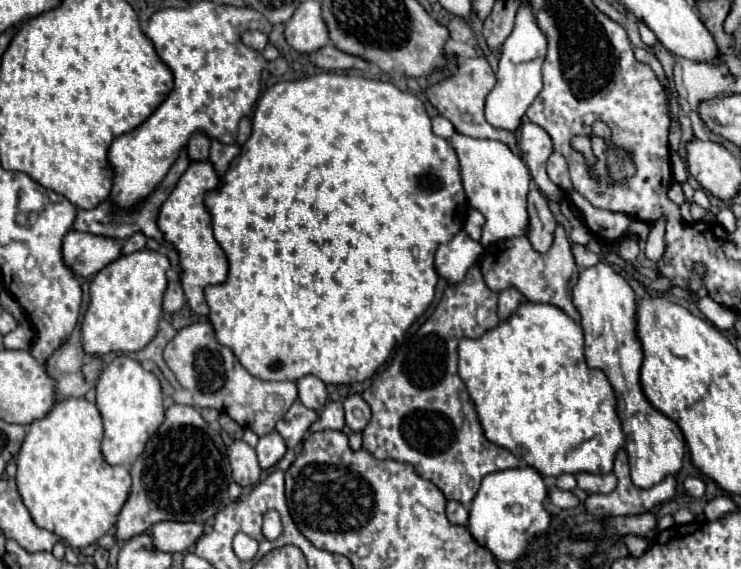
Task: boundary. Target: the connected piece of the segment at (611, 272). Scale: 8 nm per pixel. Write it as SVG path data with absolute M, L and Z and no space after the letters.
M608 262L584 268L578 284L572 290L572 300L580 312L580 326L584 330L584 352L590 368L602 370L610 380L616 394L616 412L626 436L626 452L630 460L632 482L638 488L650 488L664 480L668 474L676 474L682 468L684 436L676 422L658 412L642 392L640 366L644 352L636 338L636 300L628 280Z

